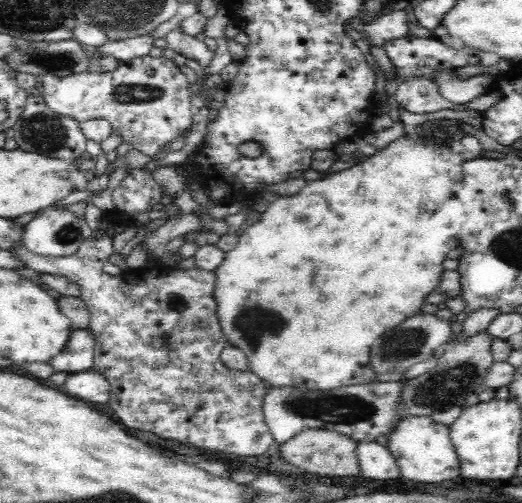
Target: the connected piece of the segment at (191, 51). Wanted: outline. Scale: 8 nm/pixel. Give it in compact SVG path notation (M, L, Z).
M176 26L165 36L168 49L174 50L177 59L190 59L206 68L212 61L214 51L210 51L204 41L198 41L196 37L184 34L181 28Z

